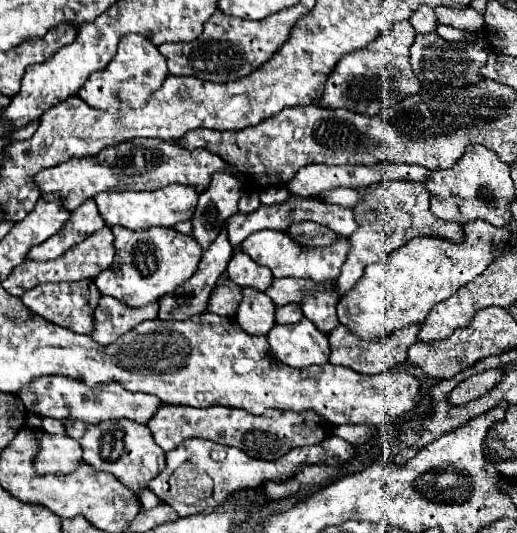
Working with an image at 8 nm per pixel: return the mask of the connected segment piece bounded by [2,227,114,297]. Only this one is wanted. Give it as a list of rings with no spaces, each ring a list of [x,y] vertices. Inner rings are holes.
[[[104,227],[100,231],[96,231],[94,235],[86,237],[84,241],[76,243],[72,249],[68,249],[62,257],[54,259],[54,261],[46,261],[46,263],[40,263],[40,261],[34,261],[34,259],[26,259],[24,263],[20,263],[10,279],[6,279],[2,285],[6,287],[6,291],[12,291],[12,295],[20,297],[22,291],[28,291],[30,287],[36,287],[40,283],[60,283],[60,281],[80,281],[80,279],[96,279],[98,271],[110,267],[112,259],[114,259],[114,245],[112,245],[114,237],[112,237],[112,231],[110,227]]]

